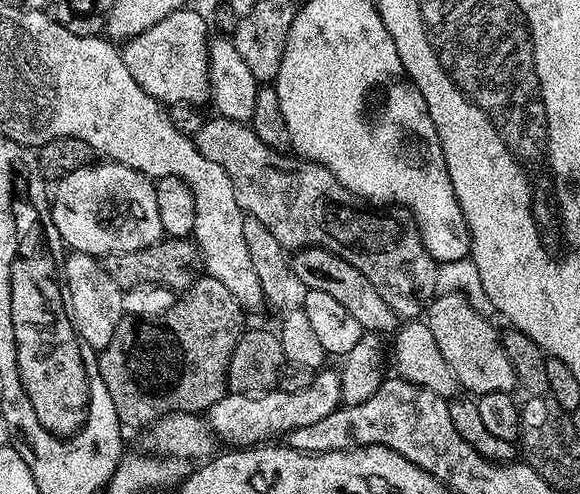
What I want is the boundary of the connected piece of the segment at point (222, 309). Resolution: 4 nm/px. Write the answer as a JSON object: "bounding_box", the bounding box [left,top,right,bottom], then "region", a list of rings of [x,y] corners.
{"bounding_box":[98,276,246,428],"region":[[[201,276],[161,315],[123,318],[114,328],[110,344],[98,354],[102,384],[106,384],[110,400],[114,400],[114,412],[118,412],[120,423],[125,427],[148,428],[167,414],[200,414],[222,400],[228,390],[230,356],[246,329],[243,313],[240,302],[222,280]]]}

